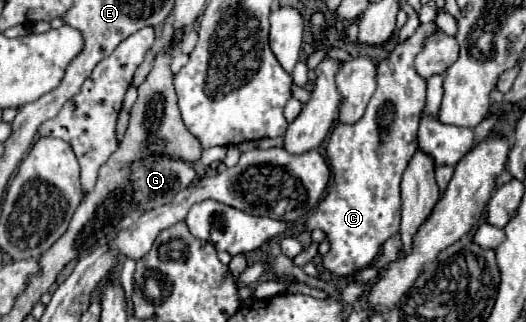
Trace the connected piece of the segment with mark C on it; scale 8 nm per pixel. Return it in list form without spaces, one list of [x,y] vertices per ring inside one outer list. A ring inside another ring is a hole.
[[[427,22],[411,38],[397,42],[393,52],[375,64],[377,90],[363,118],[353,126],[337,124],[331,132],[327,158],[335,186],[307,220],[307,230],[321,228],[331,240],[331,250],[323,256],[323,266],[337,276],[353,276],[367,268],[377,258],[383,242],[399,232],[399,186],[409,160],[417,152],[417,128],[427,86],[415,72],[413,62],[433,32],[437,32],[437,26]]]

